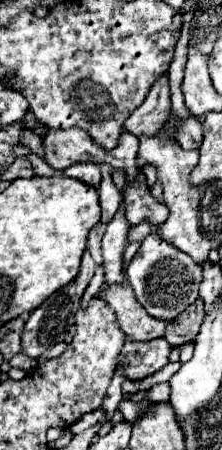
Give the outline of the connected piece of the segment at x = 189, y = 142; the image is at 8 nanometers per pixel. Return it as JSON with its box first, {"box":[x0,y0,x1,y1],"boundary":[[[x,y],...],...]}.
{"box":[176,117,202,149],"boundary":[[[188,117],[186,121],[182,121],[182,125],[178,127],[178,135],[176,141],[182,149],[198,149],[202,143],[202,125],[196,117]]]}

